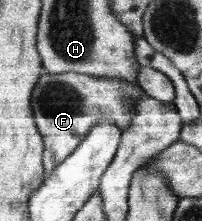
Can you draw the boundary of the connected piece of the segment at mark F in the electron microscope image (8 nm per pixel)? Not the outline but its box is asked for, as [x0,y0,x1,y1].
[33,73,145,178]

